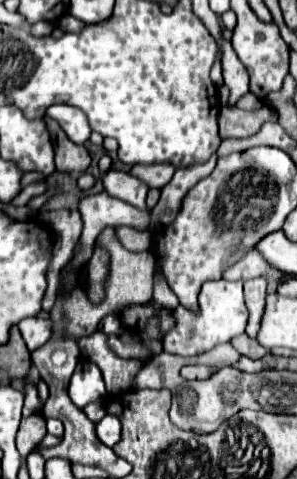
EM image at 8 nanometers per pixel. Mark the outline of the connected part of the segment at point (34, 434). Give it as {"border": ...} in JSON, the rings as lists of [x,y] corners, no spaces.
{"border":[[[40,414],[22,418],[18,436],[16,436],[16,446],[22,458],[26,458],[30,454],[30,450],[44,438],[46,434],[46,418]]]}

